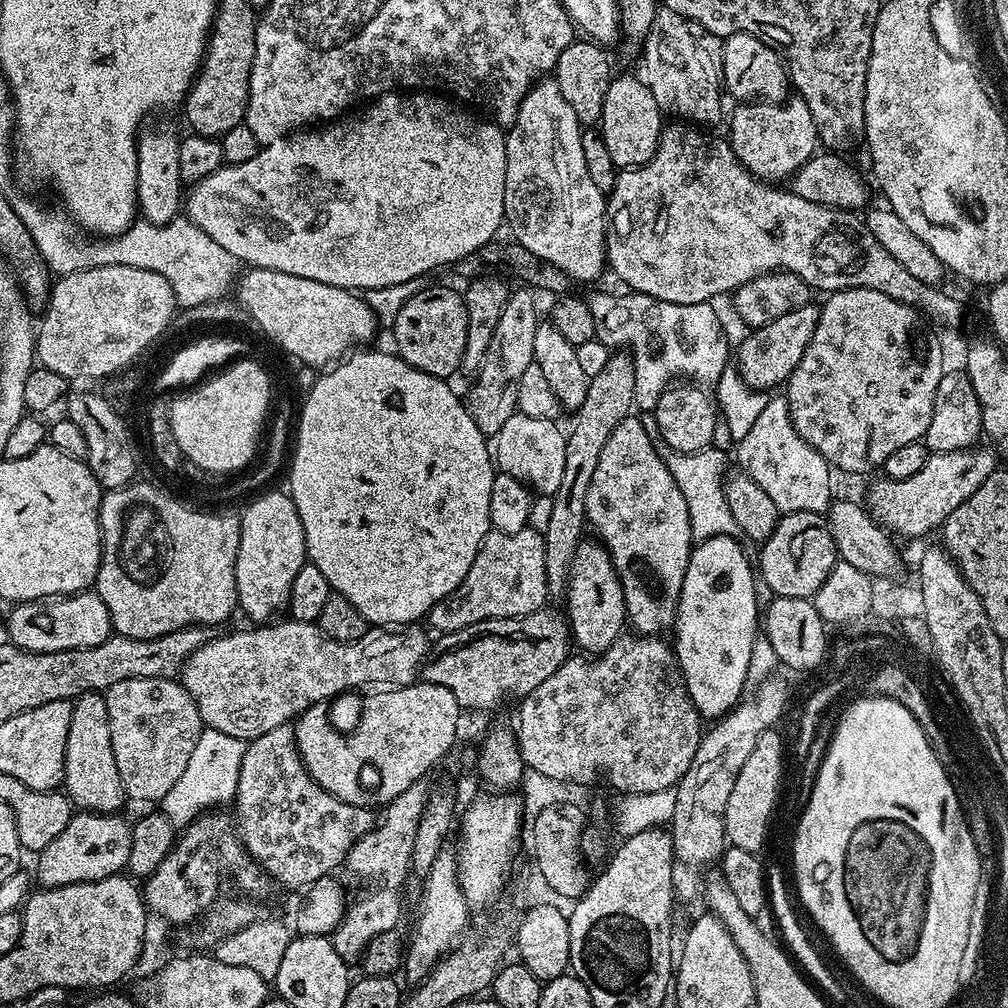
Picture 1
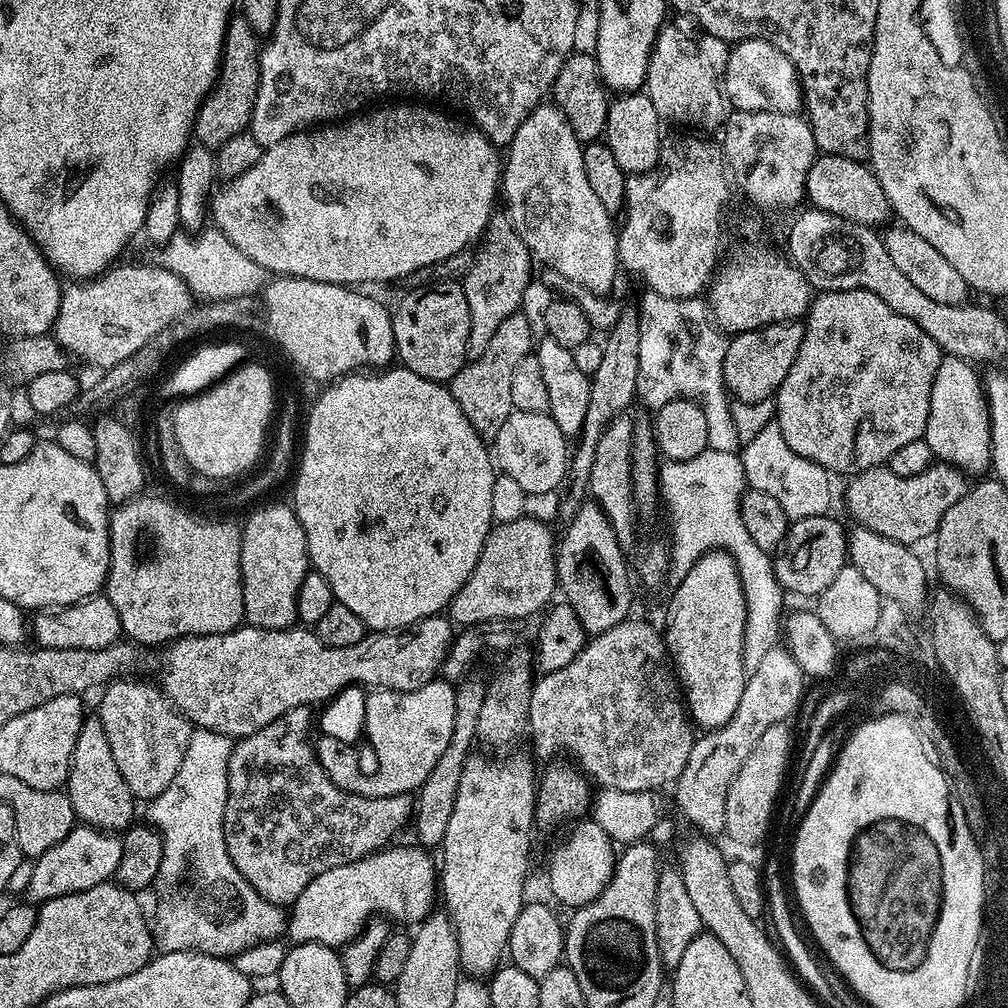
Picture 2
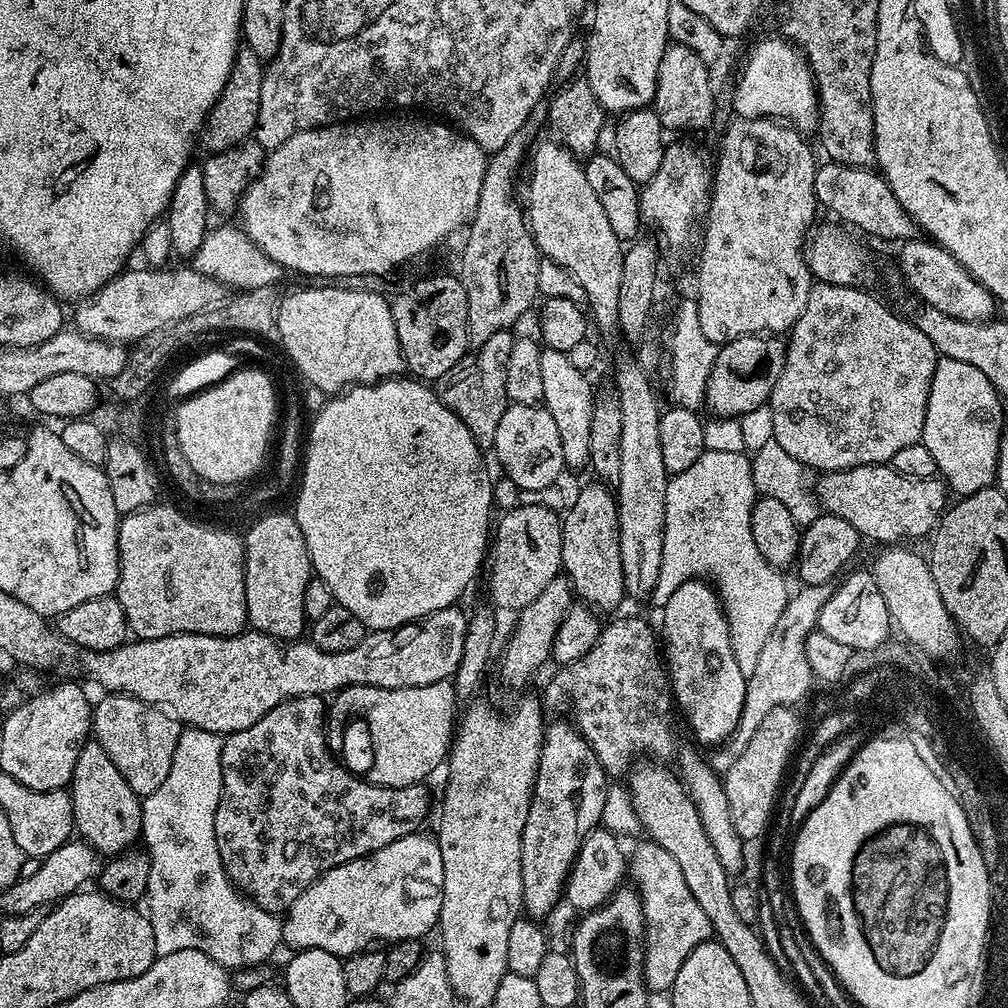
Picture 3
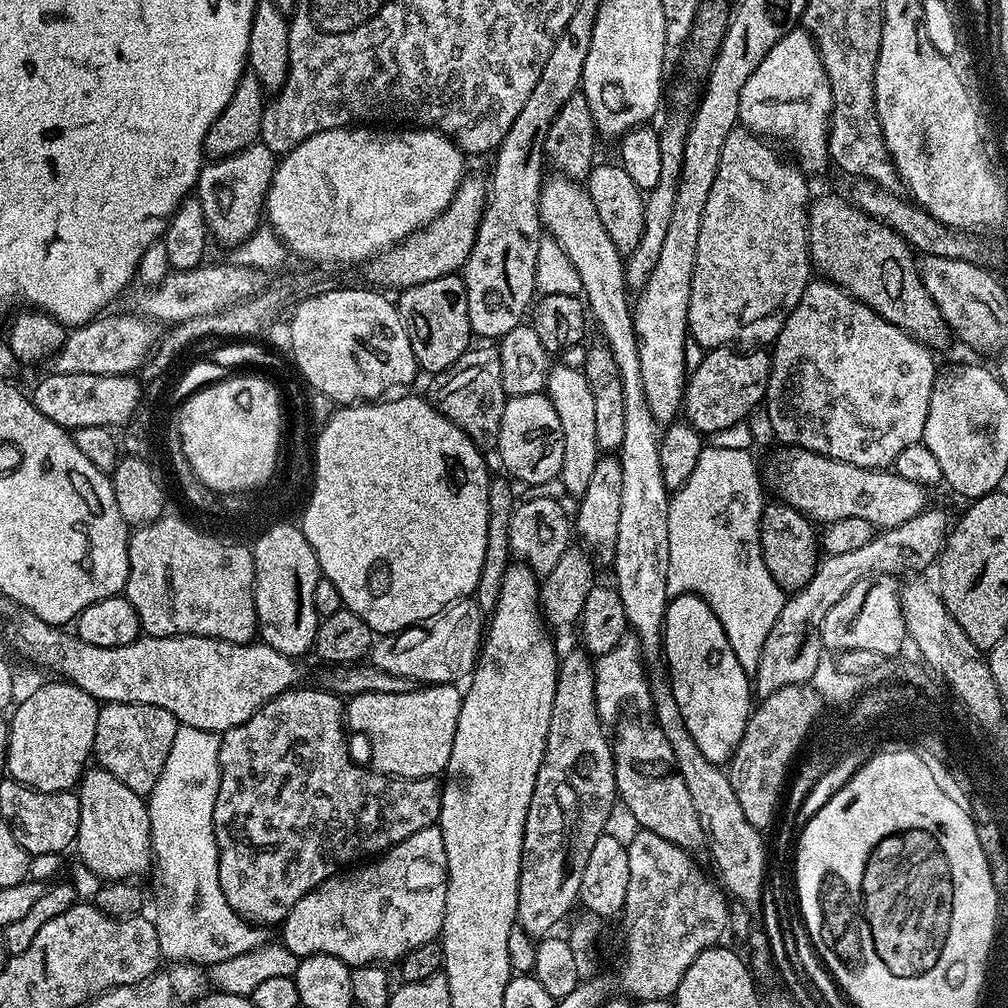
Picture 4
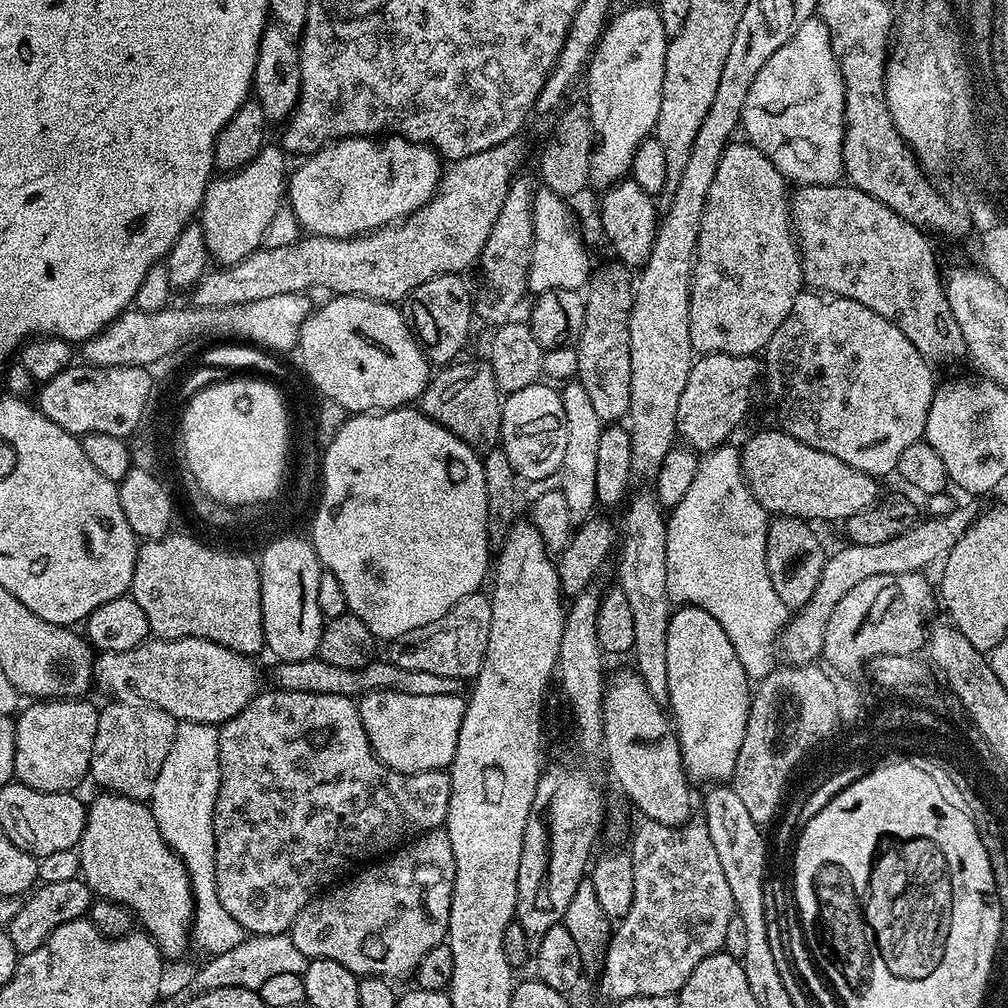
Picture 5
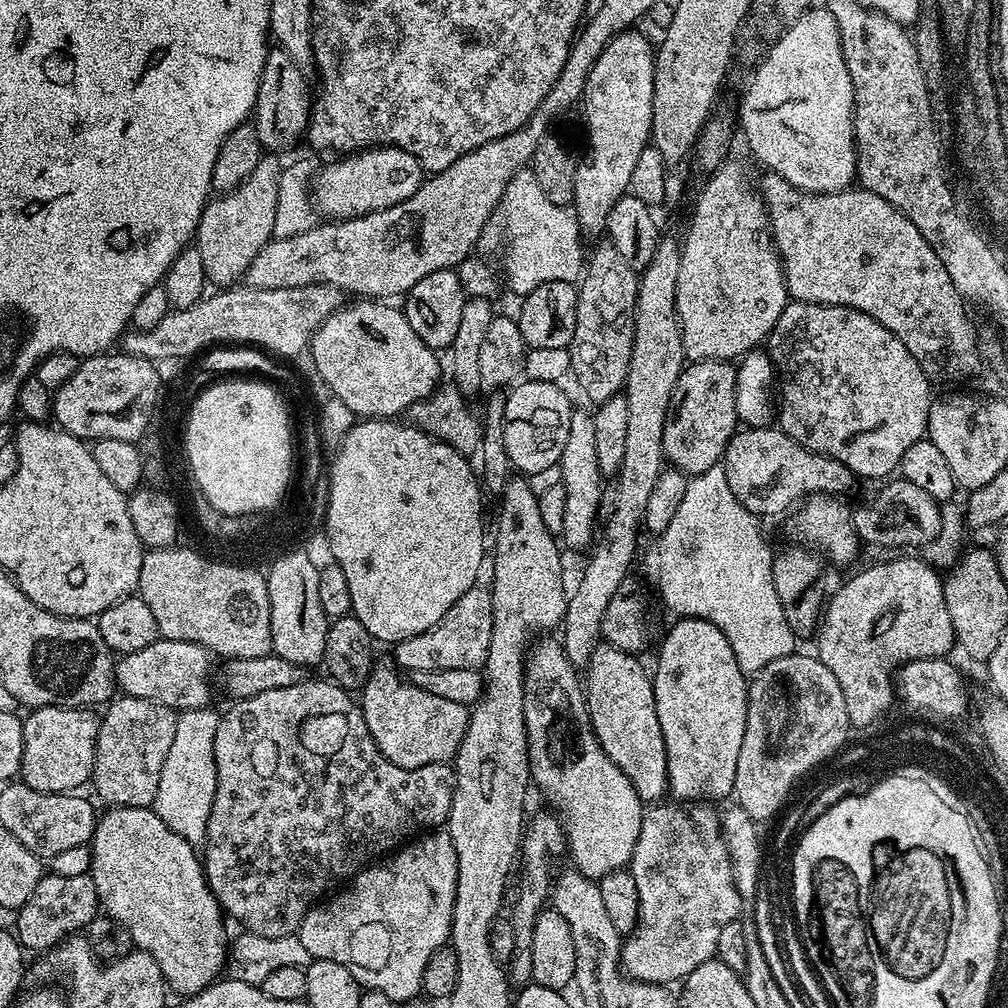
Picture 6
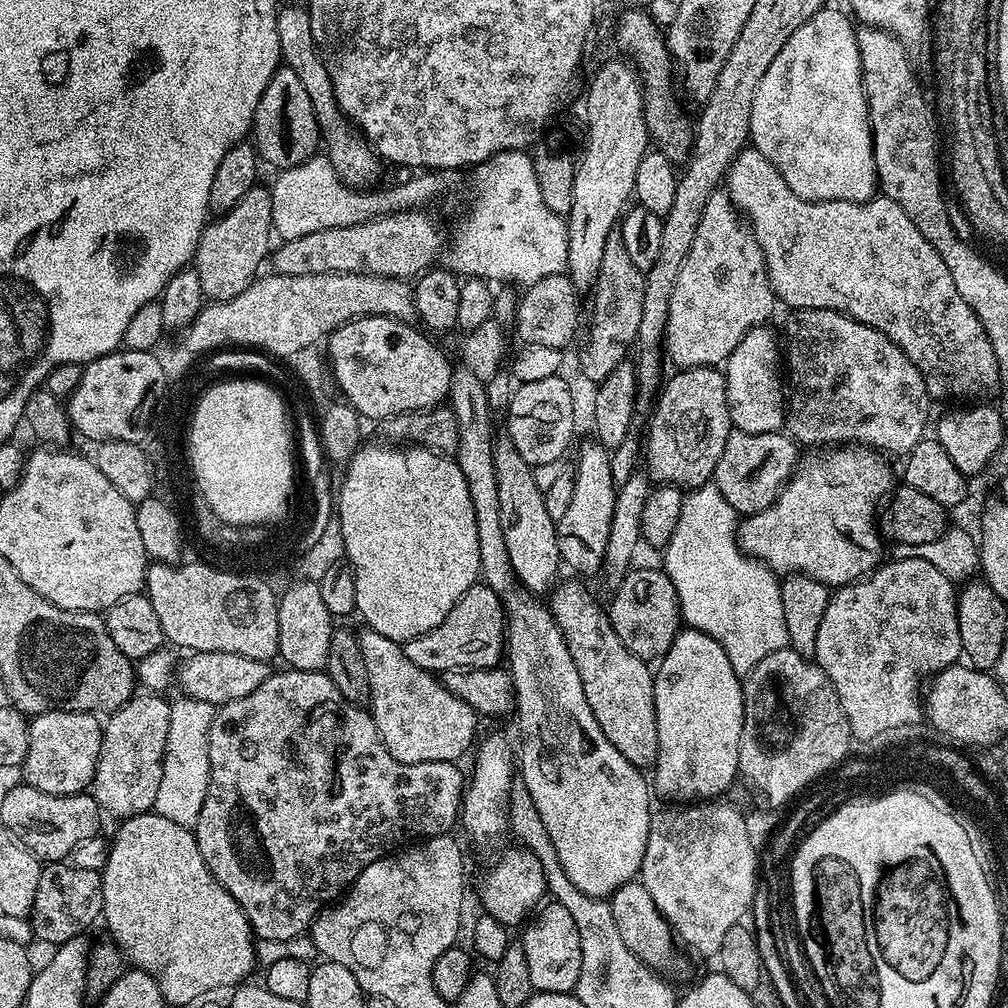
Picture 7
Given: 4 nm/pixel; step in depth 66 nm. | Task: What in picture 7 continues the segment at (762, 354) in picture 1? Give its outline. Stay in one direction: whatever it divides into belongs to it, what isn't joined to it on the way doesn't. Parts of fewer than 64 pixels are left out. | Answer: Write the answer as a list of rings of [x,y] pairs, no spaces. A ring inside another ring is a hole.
[[[719,367],[682,368],[673,373],[660,388],[654,400],[652,420],[650,416],[646,424],[646,460],[648,456],[646,472],[657,485],[672,484],[681,490],[691,490],[700,488],[715,477],[718,458],[722,458],[726,438],[734,429],[726,398],[726,382]]]

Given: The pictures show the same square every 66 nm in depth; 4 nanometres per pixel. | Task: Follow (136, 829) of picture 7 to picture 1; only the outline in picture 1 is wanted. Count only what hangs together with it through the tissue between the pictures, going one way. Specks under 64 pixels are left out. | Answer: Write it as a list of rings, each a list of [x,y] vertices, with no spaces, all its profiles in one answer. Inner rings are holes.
[[[84,692],[71,701],[71,706],[70,734],[66,734],[63,791],[77,809],[86,812],[119,813],[120,807],[126,804],[126,797],[122,778],[118,774],[118,762],[114,762],[114,746],[110,742],[110,714],[106,710],[104,696],[98,692]]]

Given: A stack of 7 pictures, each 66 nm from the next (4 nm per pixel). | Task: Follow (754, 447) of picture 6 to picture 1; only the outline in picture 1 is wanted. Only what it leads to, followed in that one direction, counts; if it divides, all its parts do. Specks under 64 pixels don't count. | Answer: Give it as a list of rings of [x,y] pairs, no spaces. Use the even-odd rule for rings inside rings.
[[[980,447],[932,452],[926,466],[922,466],[922,470],[918,470],[918,474],[913,474],[911,478],[901,480],[880,478],[880,481],[869,490],[868,500],[866,499],[866,507],[872,513],[873,520],[878,524],[891,526],[899,533],[917,533],[922,538],[927,537],[927,532],[932,532],[935,528],[937,531],[944,520],[950,518],[950,514],[954,514],[954,510],[958,510],[958,506],[962,506],[962,502],[966,502],[966,498],[970,498],[970,494],[974,494],[974,490],[978,490],[978,486],[982,486],[982,482],[986,482],[986,478],[990,478],[992,472],[997,471],[997,453],[991,447],[988,447],[989,449]]]

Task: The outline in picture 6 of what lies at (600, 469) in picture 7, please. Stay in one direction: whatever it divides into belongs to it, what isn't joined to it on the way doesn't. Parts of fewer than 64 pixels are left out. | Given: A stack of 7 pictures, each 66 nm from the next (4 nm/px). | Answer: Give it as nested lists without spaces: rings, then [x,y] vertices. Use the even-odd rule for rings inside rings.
[[[586,410],[573,411],[570,418],[570,432],[559,460],[559,466],[562,470],[560,483],[564,485],[564,493],[566,494],[566,506],[562,518],[562,540],[565,540],[563,540],[565,545],[568,543],[572,548],[588,550],[593,547],[594,537],[598,532],[598,504],[606,484],[598,470],[594,415],[591,411],[582,411]]]

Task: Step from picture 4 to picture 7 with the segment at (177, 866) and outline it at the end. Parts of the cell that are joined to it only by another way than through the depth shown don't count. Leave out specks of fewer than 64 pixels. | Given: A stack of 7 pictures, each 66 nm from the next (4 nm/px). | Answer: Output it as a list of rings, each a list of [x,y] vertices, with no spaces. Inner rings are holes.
[[[185,695],[179,699],[170,703],[170,730],[166,730],[162,783],[154,811],[170,822],[178,822],[178,826],[195,829],[210,786],[210,722],[214,722],[217,705]]]

